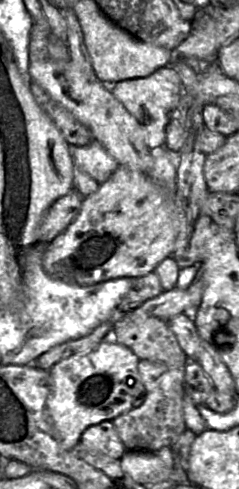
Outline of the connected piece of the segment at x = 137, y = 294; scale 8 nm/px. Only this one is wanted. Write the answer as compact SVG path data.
M154 272L134 277L129 291L117 306L117 312L125 313L132 311L163 291L164 289L160 284L159 278Z

